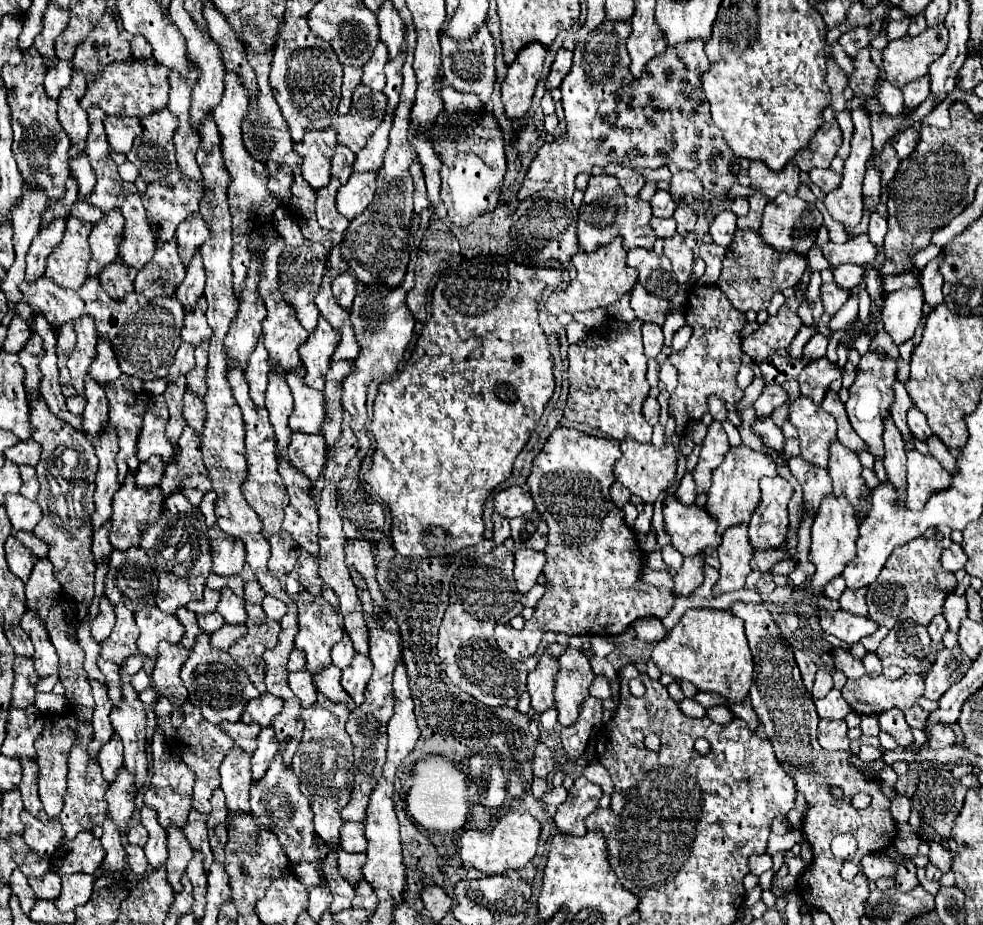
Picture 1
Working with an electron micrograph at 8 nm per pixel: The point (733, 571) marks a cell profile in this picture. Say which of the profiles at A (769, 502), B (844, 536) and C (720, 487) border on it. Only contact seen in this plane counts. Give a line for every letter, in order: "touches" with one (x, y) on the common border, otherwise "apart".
A: touches (748, 539)
B: apart
C: touches (733, 526)

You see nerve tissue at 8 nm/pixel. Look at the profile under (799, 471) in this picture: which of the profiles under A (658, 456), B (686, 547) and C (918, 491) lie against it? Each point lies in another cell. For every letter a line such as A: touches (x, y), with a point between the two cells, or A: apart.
A: apart
B: apart
C: apart

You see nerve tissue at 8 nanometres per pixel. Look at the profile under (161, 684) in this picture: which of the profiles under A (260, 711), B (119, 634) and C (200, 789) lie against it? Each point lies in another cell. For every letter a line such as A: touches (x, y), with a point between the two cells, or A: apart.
A: apart
B: apart
C: touches (183, 715)

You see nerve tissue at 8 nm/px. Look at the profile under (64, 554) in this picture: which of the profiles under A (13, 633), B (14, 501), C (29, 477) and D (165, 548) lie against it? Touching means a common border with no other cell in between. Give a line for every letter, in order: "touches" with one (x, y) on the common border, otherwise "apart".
A: apart
B: touches (41, 514)
C: touches (38, 482)
D: apart

